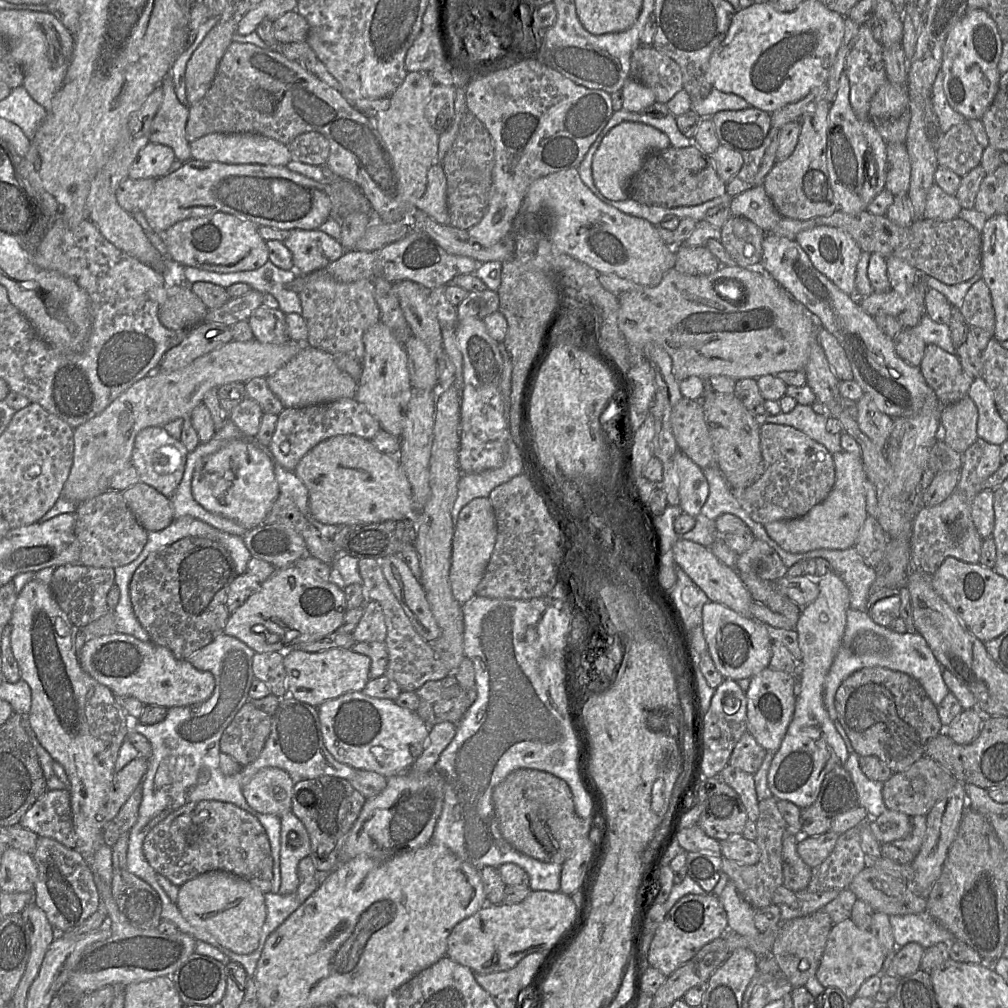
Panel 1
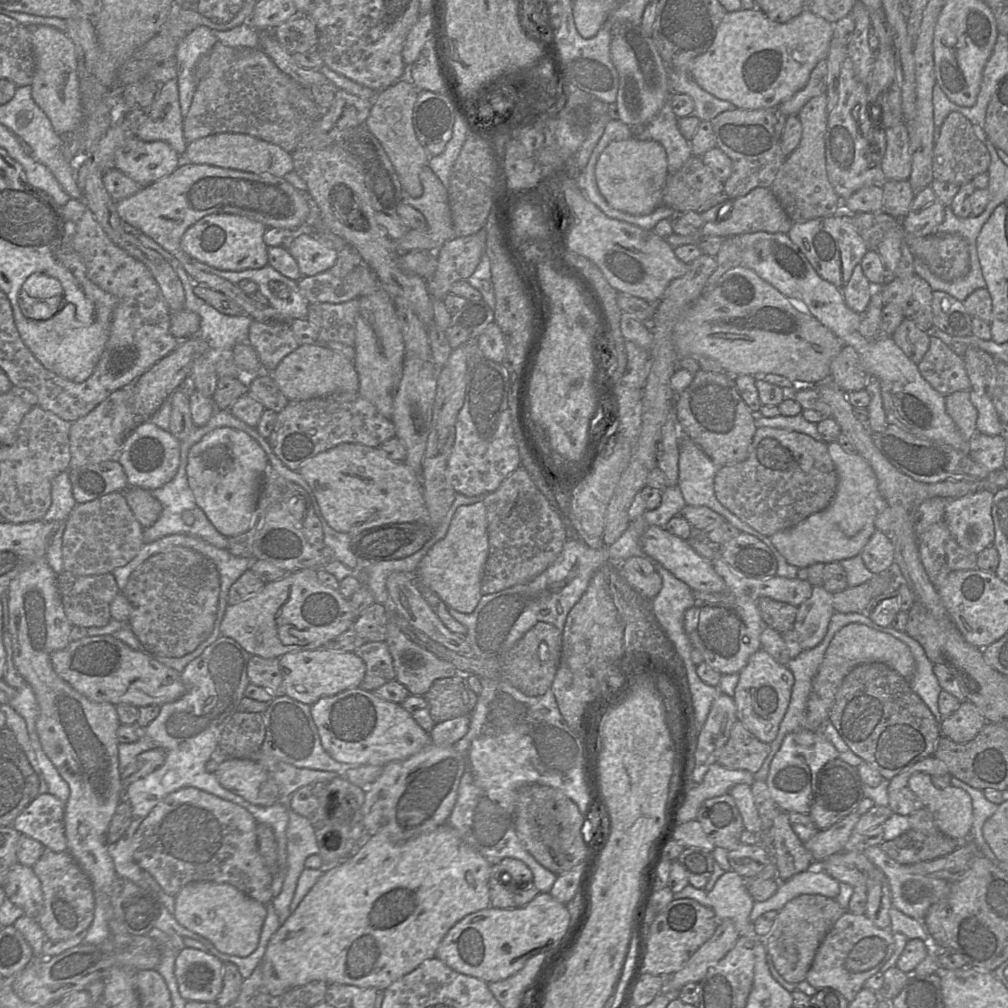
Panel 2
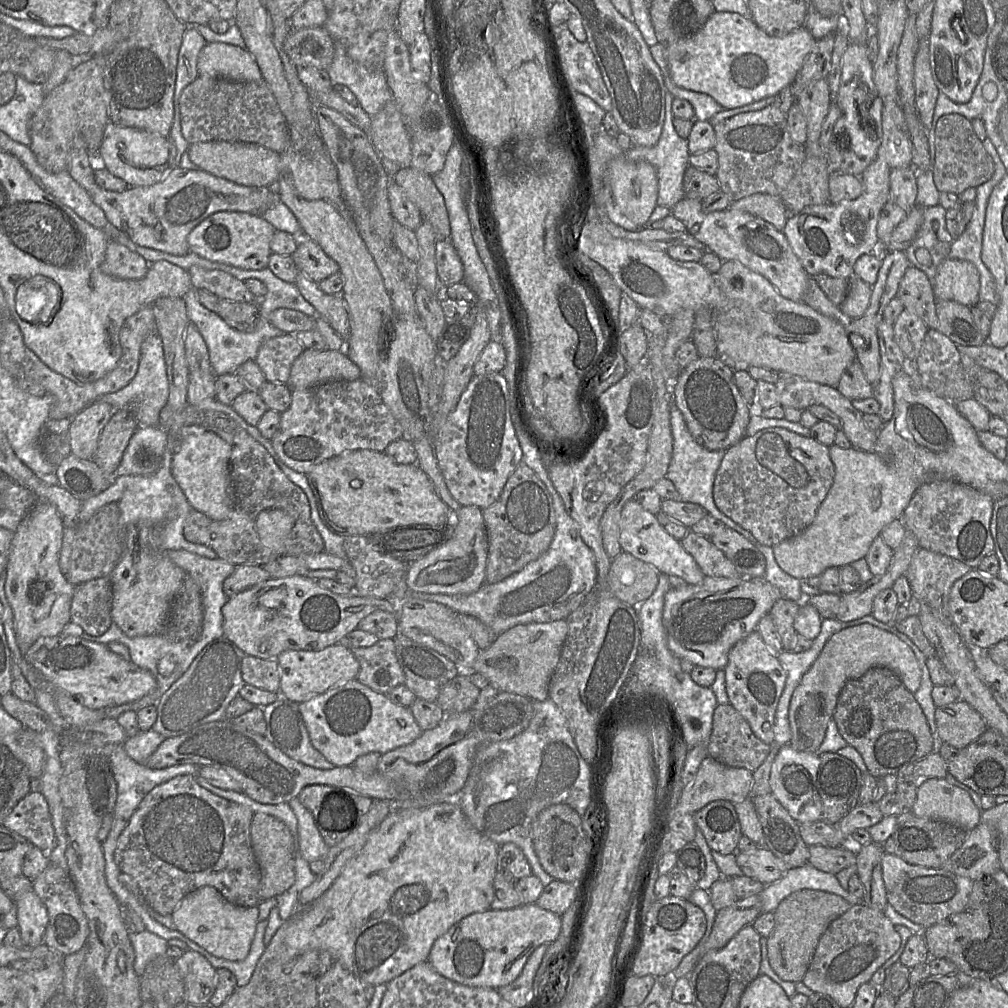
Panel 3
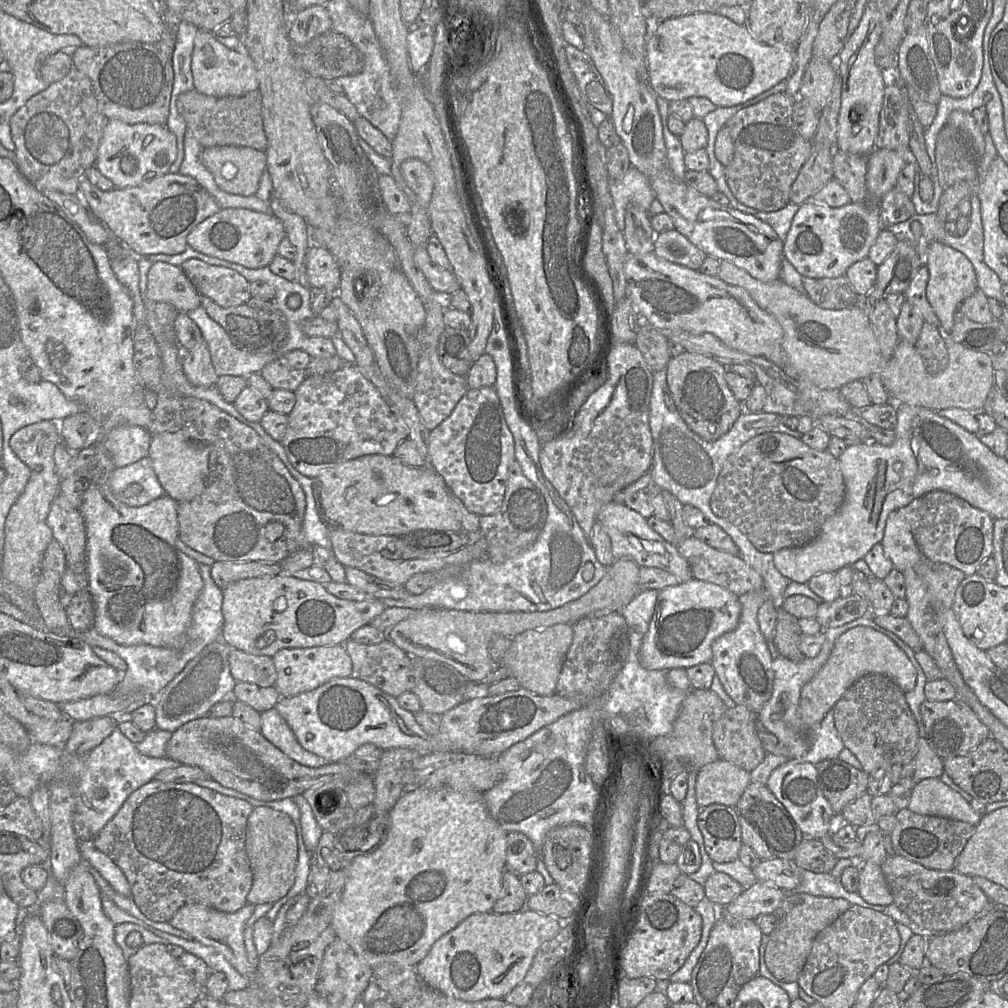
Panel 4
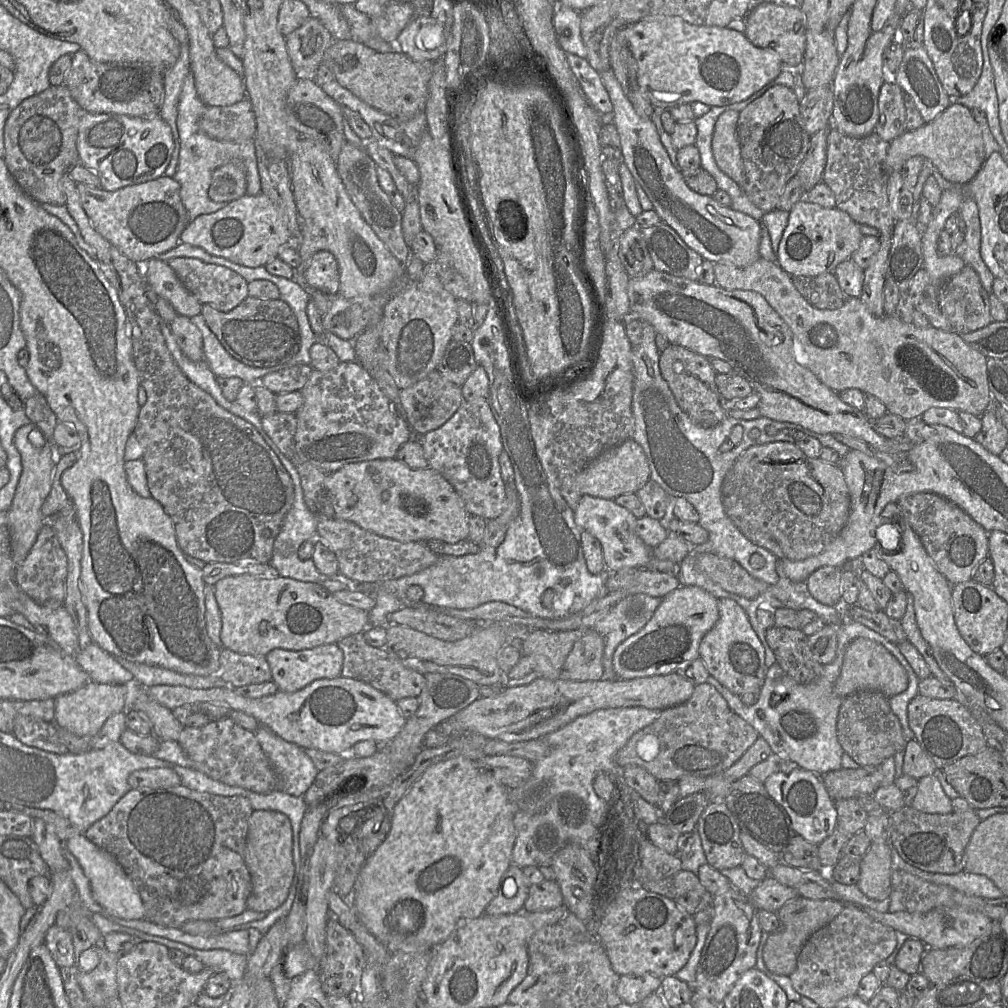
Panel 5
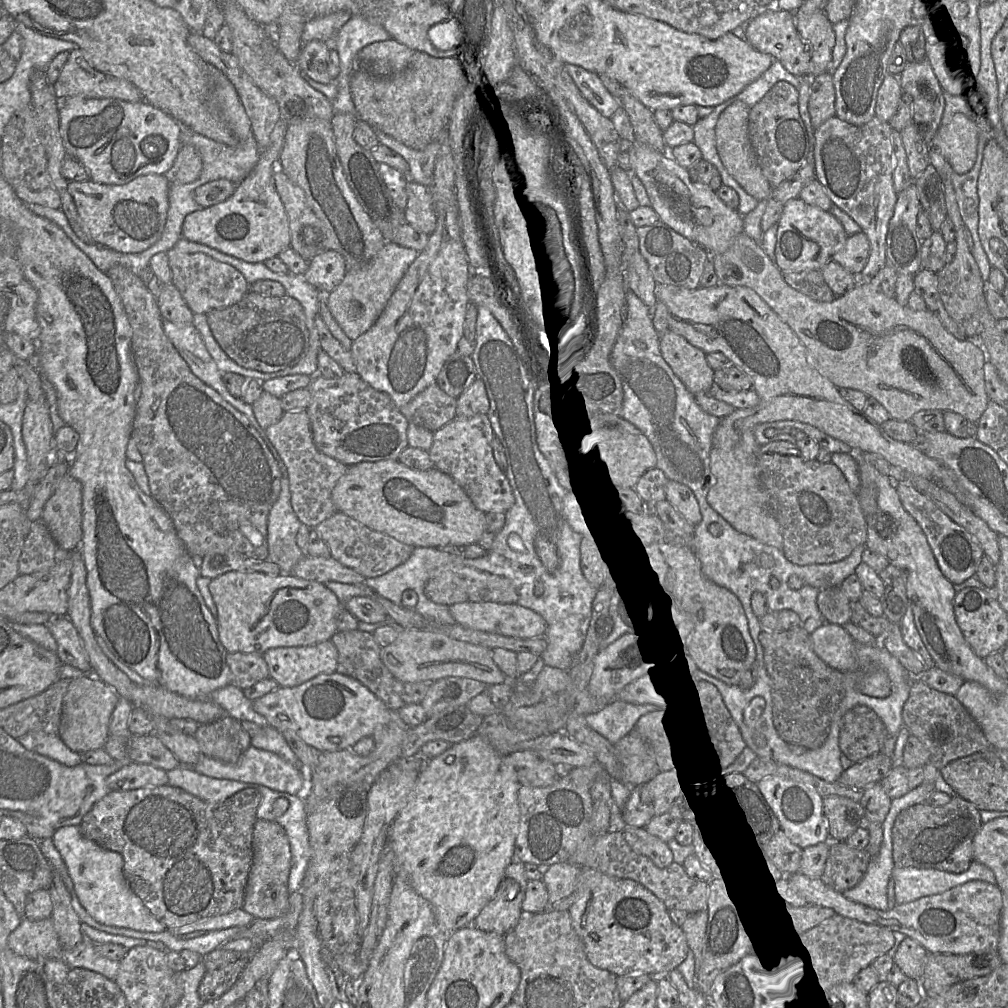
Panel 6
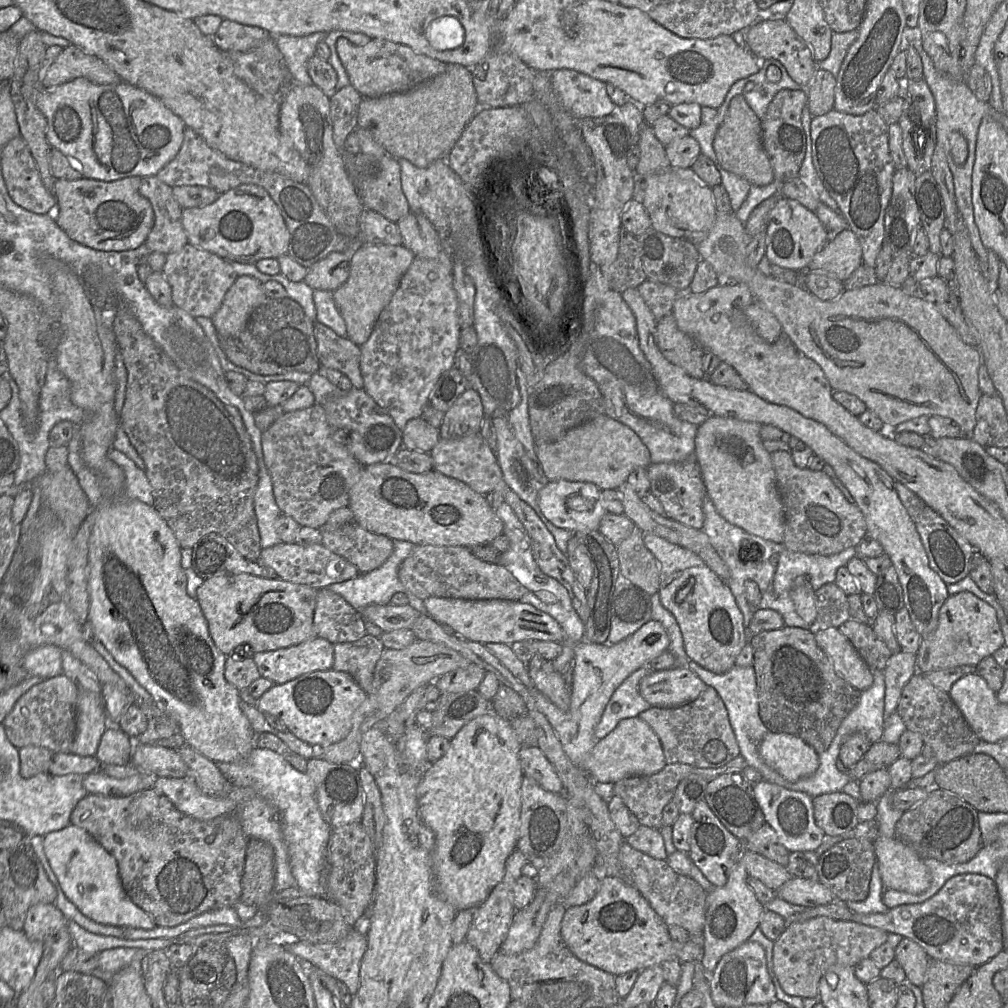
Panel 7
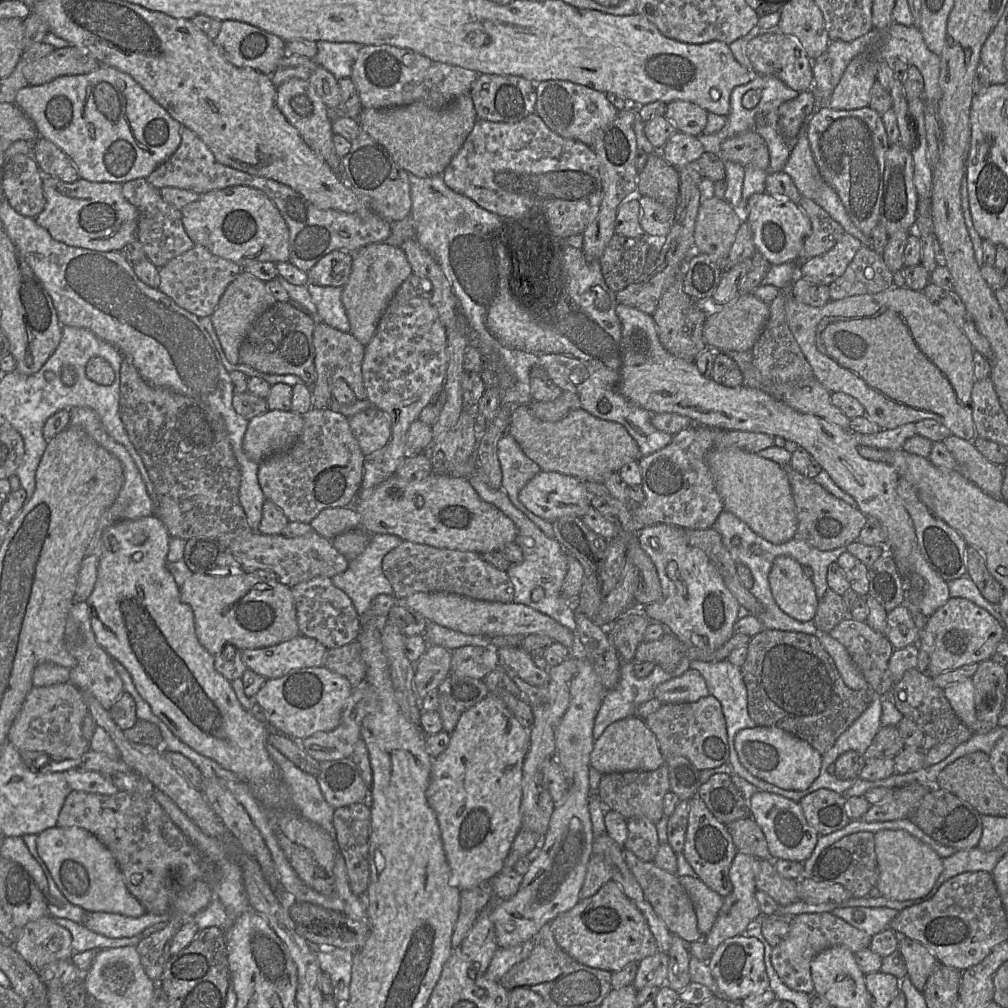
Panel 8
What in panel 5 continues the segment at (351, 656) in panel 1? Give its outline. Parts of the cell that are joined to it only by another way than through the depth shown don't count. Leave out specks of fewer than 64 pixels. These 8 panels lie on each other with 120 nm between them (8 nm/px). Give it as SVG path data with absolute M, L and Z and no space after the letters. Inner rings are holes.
M324 644L299 651L276 648L266 656L272 672L272 681L283 692L297 692L319 679L335 679L341 676L344 655L338 644Z

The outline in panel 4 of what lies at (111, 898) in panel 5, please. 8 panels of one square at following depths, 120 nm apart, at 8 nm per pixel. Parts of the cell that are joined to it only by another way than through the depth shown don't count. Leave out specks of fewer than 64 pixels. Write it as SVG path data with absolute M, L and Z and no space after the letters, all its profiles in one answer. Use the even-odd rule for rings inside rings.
M80 842L79 850L81 858L97 870L117 893L131 896L131 887L126 876L108 855L95 848L92 842Z

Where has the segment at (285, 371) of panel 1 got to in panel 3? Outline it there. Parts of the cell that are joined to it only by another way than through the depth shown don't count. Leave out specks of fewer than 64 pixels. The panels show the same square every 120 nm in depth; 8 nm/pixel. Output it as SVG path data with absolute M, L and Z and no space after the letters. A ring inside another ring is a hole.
M304 349L291 366L287 385L292 389L307 389L319 384L362 377L359 367L340 351Z

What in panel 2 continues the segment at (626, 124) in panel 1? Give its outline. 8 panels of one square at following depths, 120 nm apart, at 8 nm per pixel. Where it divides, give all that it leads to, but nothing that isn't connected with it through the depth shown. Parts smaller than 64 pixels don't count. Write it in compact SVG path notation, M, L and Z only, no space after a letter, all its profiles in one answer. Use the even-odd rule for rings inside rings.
M653 140L612 141L600 154L595 166L596 183L601 195L614 209L632 215L647 215L662 205L667 177L665 148Z

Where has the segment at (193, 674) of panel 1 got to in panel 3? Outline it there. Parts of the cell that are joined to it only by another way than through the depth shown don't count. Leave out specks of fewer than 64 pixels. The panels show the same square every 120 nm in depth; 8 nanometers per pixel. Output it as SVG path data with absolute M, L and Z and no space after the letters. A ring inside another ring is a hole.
M40 637L25 652L24 659L55 687L68 692L90 709L105 709L136 701L156 687L156 679L149 671L112 652L106 644L82 637Z

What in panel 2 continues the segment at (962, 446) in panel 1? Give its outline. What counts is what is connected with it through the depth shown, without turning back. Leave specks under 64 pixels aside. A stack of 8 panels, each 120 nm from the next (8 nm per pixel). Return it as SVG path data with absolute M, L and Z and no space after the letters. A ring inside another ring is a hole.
M963 390L946 396L946 411L963 439L969 442L978 432L976 428L978 412L970 400L970 392Z

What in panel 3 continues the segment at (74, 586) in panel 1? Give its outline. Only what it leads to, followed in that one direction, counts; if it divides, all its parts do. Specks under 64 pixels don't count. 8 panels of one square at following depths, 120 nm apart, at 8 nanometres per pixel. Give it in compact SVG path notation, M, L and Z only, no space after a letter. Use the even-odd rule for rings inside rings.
M108 575L75 586L70 606L71 621L85 633L104 634L112 623L112 585Z

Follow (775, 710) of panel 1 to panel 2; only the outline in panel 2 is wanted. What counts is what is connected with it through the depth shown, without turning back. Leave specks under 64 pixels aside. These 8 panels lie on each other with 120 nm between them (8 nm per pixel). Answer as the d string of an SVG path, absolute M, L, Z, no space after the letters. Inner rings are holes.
M762 648L750 656L738 674L739 681L733 695L737 718L760 741L771 743L789 705L794 676L787 666L779 664Z

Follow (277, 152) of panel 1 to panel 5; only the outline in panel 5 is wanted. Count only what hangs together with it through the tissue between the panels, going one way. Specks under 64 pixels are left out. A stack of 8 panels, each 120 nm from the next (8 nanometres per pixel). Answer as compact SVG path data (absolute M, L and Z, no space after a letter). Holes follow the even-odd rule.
M240 161L217 167L212 174L208 196L212 201L228 203L247 194L246 169Z

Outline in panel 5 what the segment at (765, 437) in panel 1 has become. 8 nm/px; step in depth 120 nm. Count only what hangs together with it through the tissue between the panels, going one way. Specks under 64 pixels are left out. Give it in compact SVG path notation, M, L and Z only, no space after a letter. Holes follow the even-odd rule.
M786 441L753 445L744 451L724 477L721 500L726 515L735 525L748 522L768 532L779 544L784 557L796 561L822 552L844 528L850 514L850 495L841 466L810 458L795 443Z

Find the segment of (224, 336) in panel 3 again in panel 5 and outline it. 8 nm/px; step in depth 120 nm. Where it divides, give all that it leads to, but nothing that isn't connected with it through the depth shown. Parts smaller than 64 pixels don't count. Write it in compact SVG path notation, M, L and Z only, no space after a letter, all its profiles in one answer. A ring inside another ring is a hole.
M201 313L190 317L190 320L202 334L205 361L216 377L238 377L244 383L255 384L260 383L265 375L284 367L284 364L272 368L246 365L226 351L208 327Z

